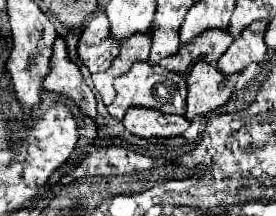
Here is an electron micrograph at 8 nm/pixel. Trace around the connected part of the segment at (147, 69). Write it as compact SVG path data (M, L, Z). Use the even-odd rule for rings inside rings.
M139 61L127 73L123 73L115 79L117 97L107 107L107 111L115 119L123 119L123 115L127 113L129 107L149 107L149 109L157 109L163 113L185 115L185 95L187 95L185 81L187 81L187 73L181 75L181 73L165 71L161 65L151 65L147 61Z

